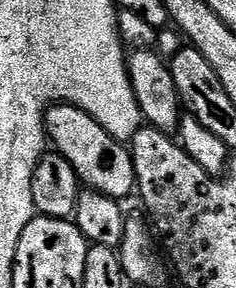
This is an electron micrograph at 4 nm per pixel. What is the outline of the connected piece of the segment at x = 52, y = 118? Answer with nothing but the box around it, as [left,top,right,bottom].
[45,105,137,199]

